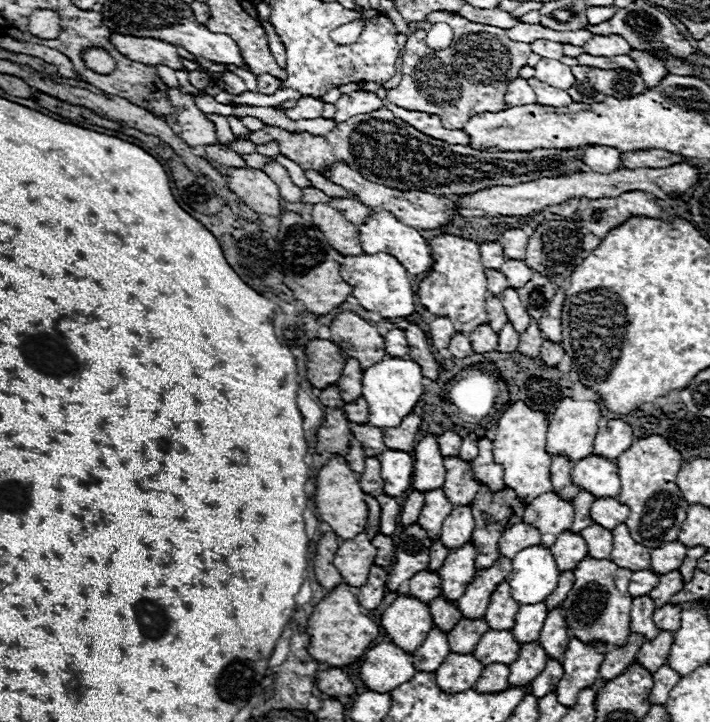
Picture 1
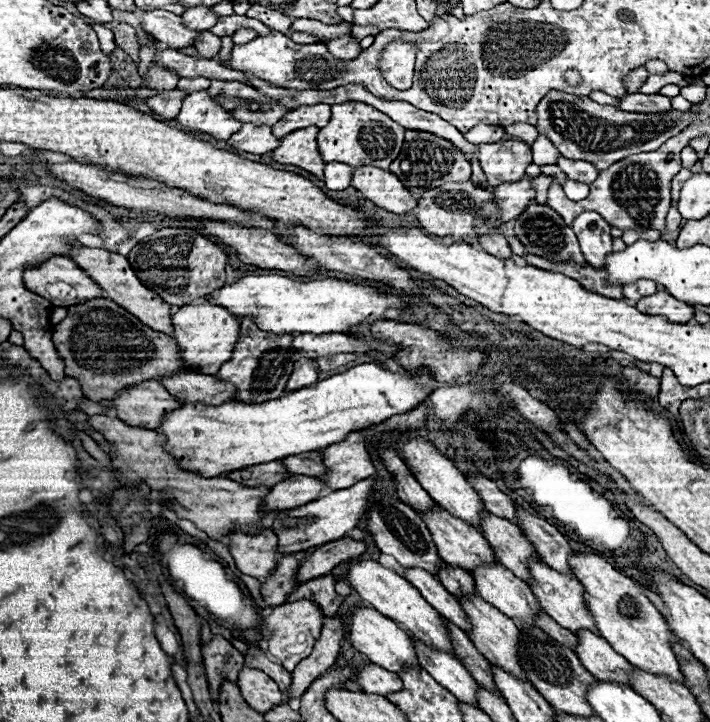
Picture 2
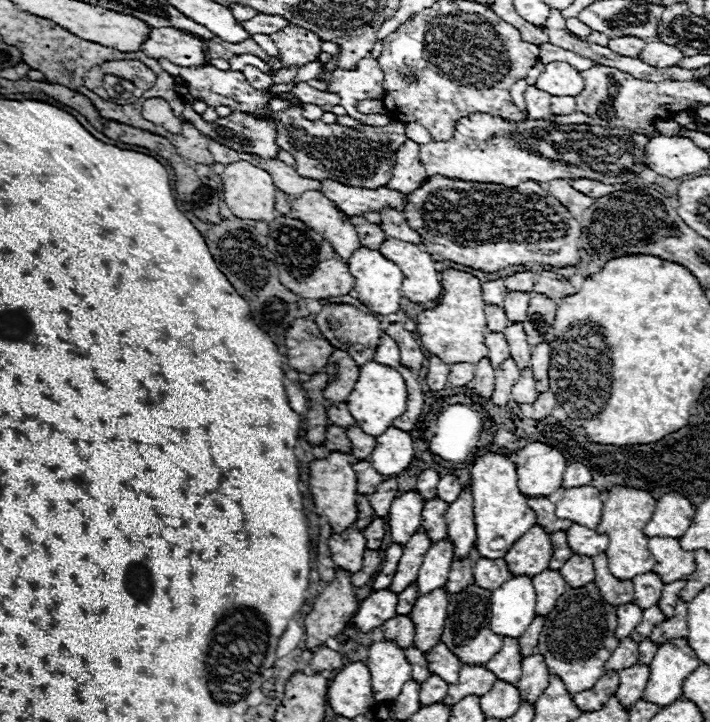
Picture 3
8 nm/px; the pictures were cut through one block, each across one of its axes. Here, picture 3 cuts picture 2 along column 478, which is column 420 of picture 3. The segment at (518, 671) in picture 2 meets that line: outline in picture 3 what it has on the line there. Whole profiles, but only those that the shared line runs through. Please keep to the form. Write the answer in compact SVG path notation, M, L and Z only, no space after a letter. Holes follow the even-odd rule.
M438 588L426 596L420 596L410 612L410 620L414 622L414 646L424 654L438 644L444 620L446 620L448 596L444 588Z

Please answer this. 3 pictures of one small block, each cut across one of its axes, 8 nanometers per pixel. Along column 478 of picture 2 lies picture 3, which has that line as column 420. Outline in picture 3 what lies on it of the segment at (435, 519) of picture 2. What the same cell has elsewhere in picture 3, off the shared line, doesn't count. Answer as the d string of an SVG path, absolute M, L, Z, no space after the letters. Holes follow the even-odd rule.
M416 532L410 542L404 546L404 554L400 558L400 564L396 568L396 574L394 574L394 580L392 584L388 586L392 592L400 594L404 588L408 588L416 576L418 576L418 568L424 560L424 554L428 552L430 548L430 540L424 532Z

